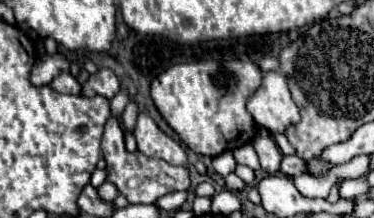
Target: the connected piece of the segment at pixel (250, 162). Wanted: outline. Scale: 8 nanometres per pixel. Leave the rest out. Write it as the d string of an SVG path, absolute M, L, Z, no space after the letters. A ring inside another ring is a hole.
M251 145L237 147L237 149L233 151L233 157L235 157L235 161L237 161L237 163L247 165L247 167L251 167L253 171L257 171L257 169L259 169L259 157L257 157L257 153L255 153L255 149L253 149Z

